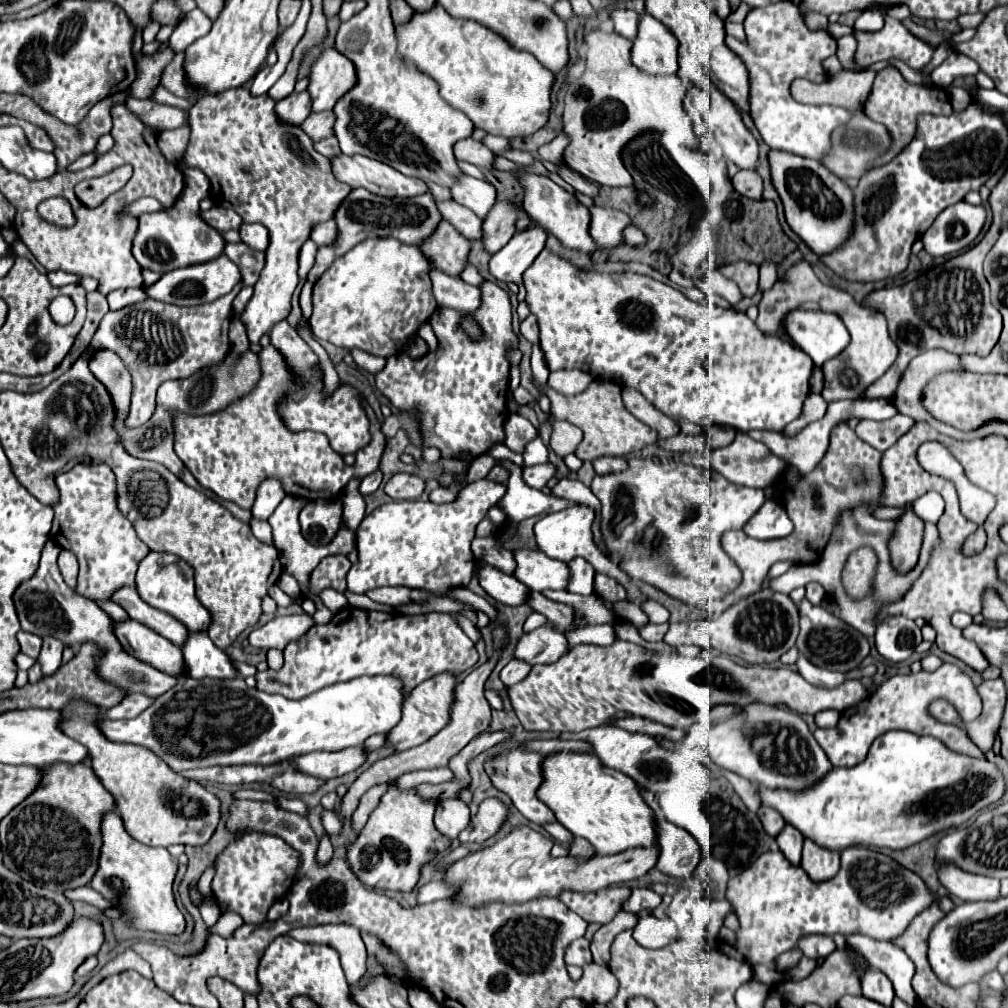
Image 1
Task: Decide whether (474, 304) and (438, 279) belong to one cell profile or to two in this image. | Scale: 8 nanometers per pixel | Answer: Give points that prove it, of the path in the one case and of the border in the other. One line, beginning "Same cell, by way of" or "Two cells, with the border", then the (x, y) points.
Same cell, by way of (462, 295)

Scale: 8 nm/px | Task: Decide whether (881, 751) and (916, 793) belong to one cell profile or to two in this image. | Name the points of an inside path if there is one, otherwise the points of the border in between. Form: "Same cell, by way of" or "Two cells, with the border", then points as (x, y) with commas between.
Same cell, by way of (897, 759), (913, 793)

